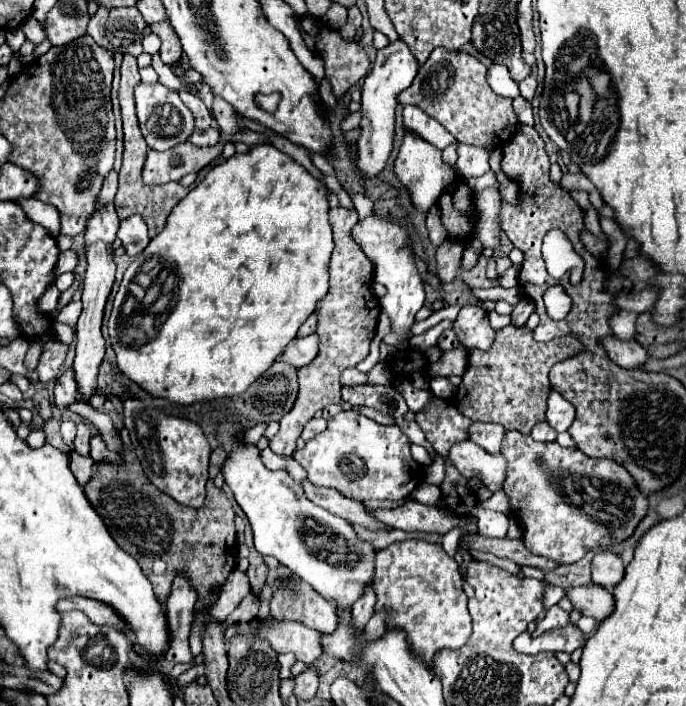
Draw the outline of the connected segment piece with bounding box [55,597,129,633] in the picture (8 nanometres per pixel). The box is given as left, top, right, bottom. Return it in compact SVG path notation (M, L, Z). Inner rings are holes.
M67 597L67 599L59 599L59 603L55 607L59 607L59 611L71 611L71 609L83 611L97 625L113 625L115 623L125 633L129 633L127 627L125 627L125 623L117 617L117 613L109 605L99 603L95 599L87 599L87 597Z

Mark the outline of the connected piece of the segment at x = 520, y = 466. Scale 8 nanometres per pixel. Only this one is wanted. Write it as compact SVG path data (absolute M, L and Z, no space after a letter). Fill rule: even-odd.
M507 431L503 451L507 459L505 493L509 495L513 513L523 521L523 543L535 555L549 557L559 563L577 563L593 547L609 549L633 535L641 519L647 515L649 501L637 489L629 471L611 459L593 459L579 449L565 449L557 443L539 443L519 431Z

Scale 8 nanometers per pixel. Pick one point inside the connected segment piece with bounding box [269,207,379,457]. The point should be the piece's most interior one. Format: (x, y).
(348, 314)

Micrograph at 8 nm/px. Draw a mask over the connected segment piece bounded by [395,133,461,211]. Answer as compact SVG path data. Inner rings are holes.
M405 133L399 157L395 161L395 173L401 179L403 187L407 187L411 191L413 205L419 211L429 211L431 205L437 203L443 187L449 187L455 179L461 177L461 171L457 167L449 167L441 161L441 151L435 145L427 143L425 139L417 137L415 133Z

